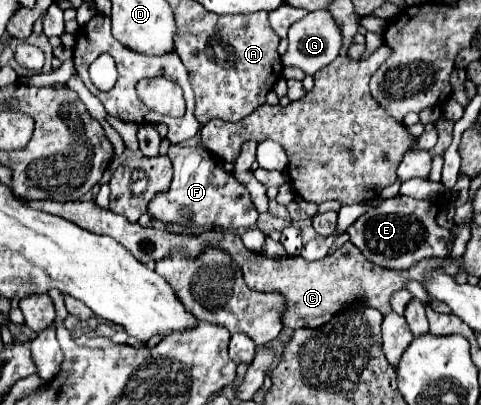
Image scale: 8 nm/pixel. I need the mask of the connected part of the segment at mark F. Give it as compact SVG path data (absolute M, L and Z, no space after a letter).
M171 144L167 156L173 162L173 182L167 192L157 192L147 206L147 214L163 224L179 224L189 230L221 228L245 230L255 226L259 214L249 198L247 188L223 168L223 160L201 146Z

